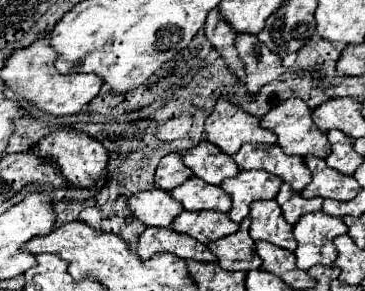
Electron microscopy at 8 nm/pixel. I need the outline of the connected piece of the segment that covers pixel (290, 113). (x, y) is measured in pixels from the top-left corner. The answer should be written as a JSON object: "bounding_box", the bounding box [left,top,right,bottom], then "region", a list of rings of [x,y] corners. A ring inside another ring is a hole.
{"bounding_box":[261,97,331,159],"region":[[[291,97],[261,117],[261,127],[275,131],[279,145],[287,155],[315,155],[325,159],[331,153],[327,133],[311,119],[311,109],[299,97]]]}

